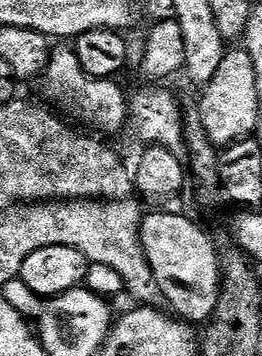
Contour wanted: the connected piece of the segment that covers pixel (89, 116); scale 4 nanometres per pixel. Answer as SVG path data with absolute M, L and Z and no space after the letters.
M54 47L49 53L49 65L44 76L40 77L39 85L41 84L42 90L45 91L44 99L54 109L64 113L70 121L94 133L105 134L101 132L119 131L124 126L125 120L127 124L131 116L130 101L127 96L125 100L125 92L116 84L117 82L113 78L87 75L72 47Z

